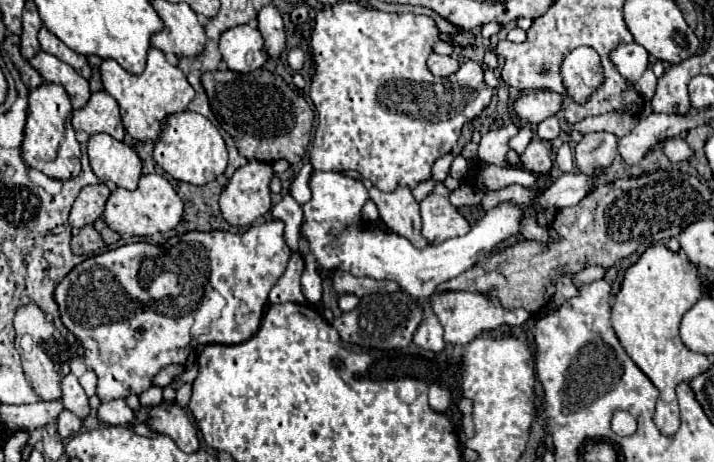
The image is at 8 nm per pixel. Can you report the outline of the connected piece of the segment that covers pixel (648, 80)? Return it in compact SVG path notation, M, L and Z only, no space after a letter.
M647 69L647 71L641 75L641 79L635 83L635 87L639 89L639 93L641 93L645 99L651 99L653 93L655 93L655 87L657 87L657 77L655 77L655 73L653 73L651 69Z

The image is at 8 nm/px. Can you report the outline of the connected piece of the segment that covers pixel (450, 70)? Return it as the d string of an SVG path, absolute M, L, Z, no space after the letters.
M431 53L429 61L427 61L427 67L429 67L429 71L433 71L433 75L449 77L449 75L453 75L459 69L459 63L453 57Z

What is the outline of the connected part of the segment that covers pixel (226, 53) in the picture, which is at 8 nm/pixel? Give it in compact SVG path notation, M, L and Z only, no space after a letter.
M237 25L227 29L219 39L219 51L227 67L237 73L261 69L267 61L263 37L251 25Z

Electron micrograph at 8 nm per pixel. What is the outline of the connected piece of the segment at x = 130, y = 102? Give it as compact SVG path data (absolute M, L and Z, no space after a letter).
M149 47L147 51L147 67L143 73L133 75L125 71L115 59L105 59L99 67L103 89L119 103L121 109L121 121L125 125L125 131L139 141L157 141L157 135L161 131L161 123L165 121L165 115L185 111L189 101L195 97L193 87L189 87L187 77L183 71L175 65L171 65L165 55Z

